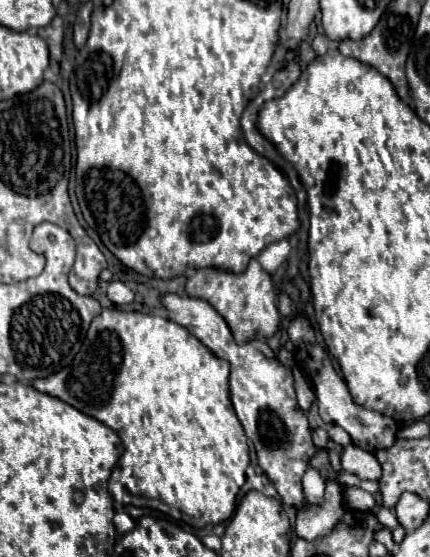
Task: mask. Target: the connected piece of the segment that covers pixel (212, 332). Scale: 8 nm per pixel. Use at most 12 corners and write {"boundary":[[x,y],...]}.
{"boundary":[[163,293],[171,321],[229,361],[231,401],[283,503],[305,503],[317,451],[291,371],[235,343],[205,299]]}

